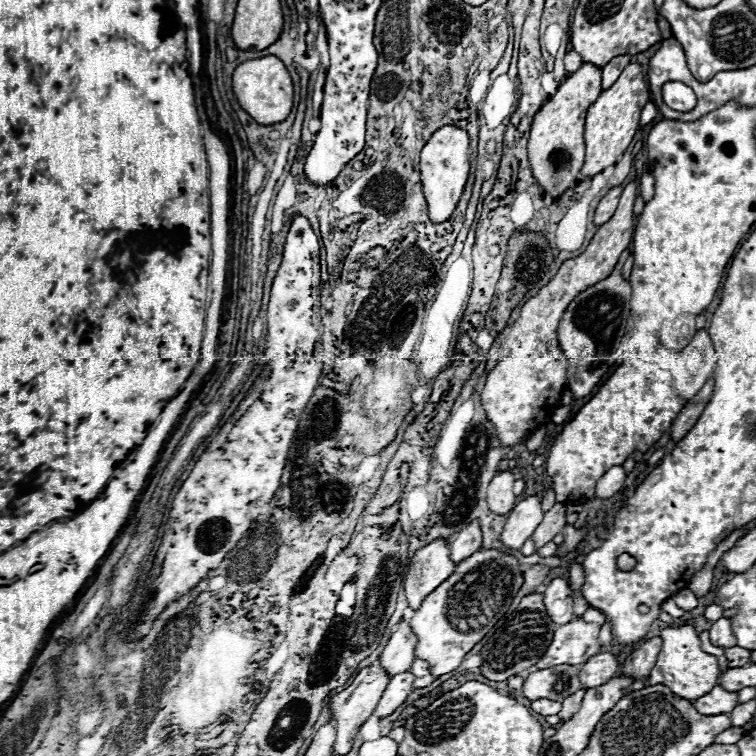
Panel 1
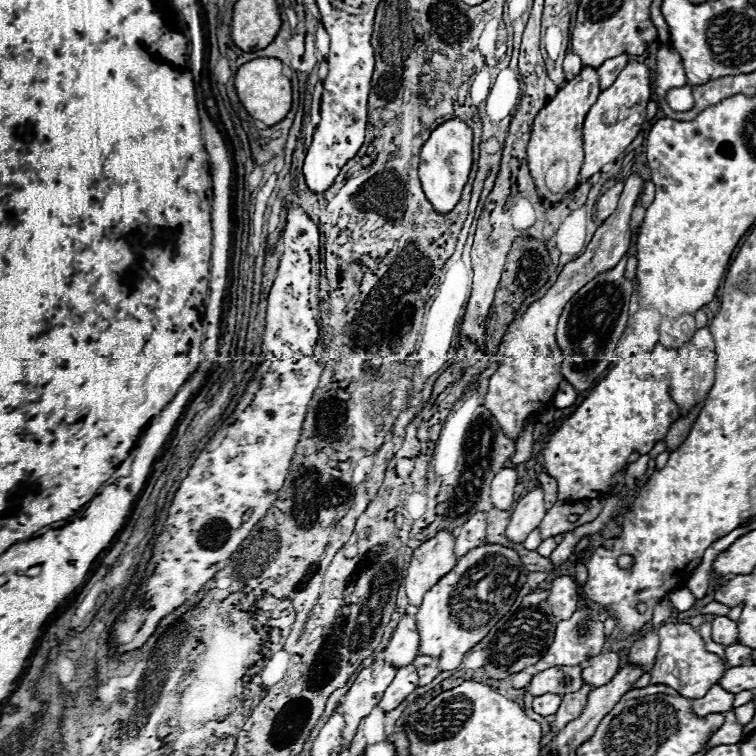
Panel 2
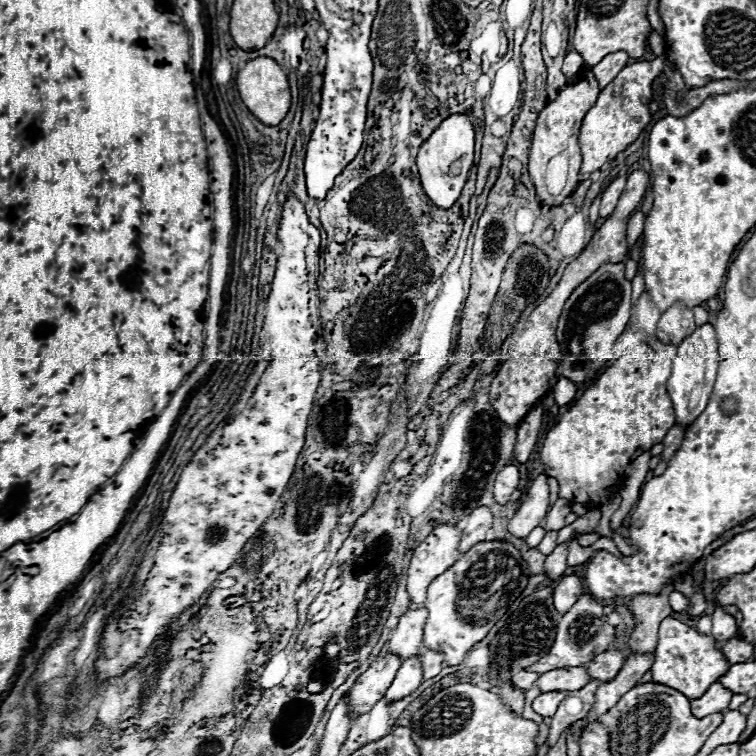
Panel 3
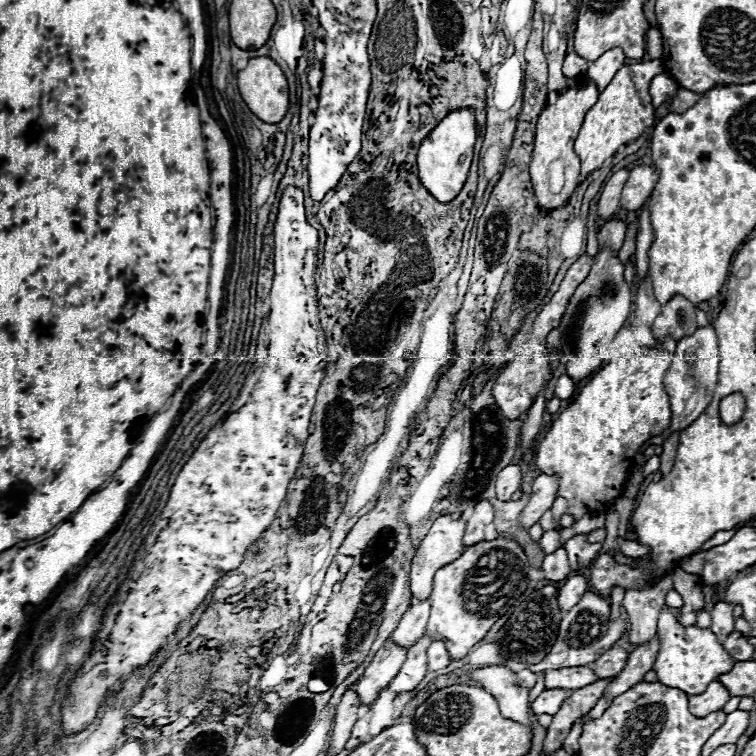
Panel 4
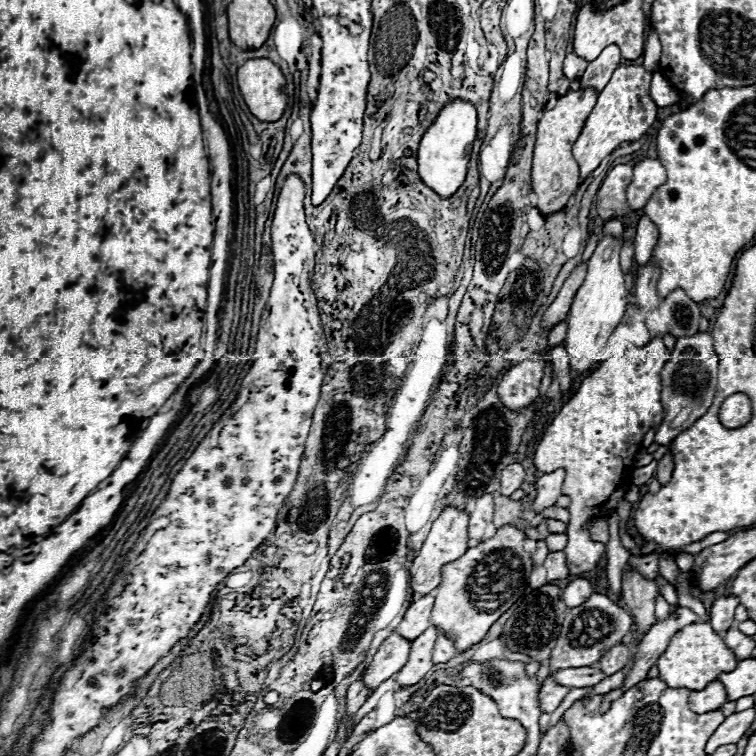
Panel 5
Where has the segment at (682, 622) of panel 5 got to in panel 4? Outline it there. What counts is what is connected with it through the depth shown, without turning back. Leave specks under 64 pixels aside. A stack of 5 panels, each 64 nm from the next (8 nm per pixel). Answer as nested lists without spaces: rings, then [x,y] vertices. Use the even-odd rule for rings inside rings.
[[[654,638],[650,644],[638,646],[634,652],[630,652],[624,670],[608,684],[608,690],[604,690],[602,696],[608,698],[608,702],[612,702],[616,696],[620,696],[626,690],[630,690],[632,686],[636,686],[644,678],[644,674],[648,670],[652,670],[654,662],[656,662],[658,648],[660,648],[660,640]]]

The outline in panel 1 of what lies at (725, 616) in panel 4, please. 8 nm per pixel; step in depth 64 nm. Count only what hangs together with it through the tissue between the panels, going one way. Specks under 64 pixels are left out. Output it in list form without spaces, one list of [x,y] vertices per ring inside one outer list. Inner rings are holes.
[[[720,618],[710,626],[710,640],[714,646],[720,646],[720,648],[736,646],[736,636],[732,632],[732,624],[728,618]]]

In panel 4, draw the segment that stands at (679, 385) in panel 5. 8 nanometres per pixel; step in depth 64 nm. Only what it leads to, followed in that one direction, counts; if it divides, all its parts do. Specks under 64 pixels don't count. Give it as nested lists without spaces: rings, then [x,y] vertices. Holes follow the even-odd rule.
[[[704,326],[704,328],[698,328],[692,336],[686,336],[682,340],[678,340],[678,350],[676,350],[676,354],[672,358],[672,364],[670,364],[670,368],[666,372],[666,378],[664,378],[664,386],[666,386],[666,392],[670,396],[672,422],[670,422],[670,428],[662,436],[656,436],[652,440],[652,444],[660,446],[670,432],[680,432],[680,430],[688,428],[706,410],[706,406],[712,402],[712,392],[716,388],[716,378],[718,378],[718,340],[716,340],[714,328]],[[690,402],[694,402],[694,408],[686,416],[684,410]]]

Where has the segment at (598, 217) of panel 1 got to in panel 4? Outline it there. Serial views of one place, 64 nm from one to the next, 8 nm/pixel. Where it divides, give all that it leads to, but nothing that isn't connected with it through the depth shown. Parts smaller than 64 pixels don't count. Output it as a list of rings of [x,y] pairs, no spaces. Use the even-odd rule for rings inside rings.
[[[618,170],[612,174],[612,178],[604,184],[604,190],[600,194],[600,200],[598,200],[598,216],[608,220],[612,218],[612,214],[616,214],[620,210],[620,194],[622,194],[622,188],[628,180],[628,170]]]

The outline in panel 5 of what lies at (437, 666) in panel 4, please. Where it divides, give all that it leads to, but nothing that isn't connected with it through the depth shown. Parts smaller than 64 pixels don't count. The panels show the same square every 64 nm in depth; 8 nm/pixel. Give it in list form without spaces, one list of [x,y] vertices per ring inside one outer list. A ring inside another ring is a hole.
[[[440,636],[434,644],[434,650],[432,650],[432,662],[434,664],[446,664],[448,660],[452,660],[454,654],[456,654],[456,650],[452,646],[452,640],[446,636]]]

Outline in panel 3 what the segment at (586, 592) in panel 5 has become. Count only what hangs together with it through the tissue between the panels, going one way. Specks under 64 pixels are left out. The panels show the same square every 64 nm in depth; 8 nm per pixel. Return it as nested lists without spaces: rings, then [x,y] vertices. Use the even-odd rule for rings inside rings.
[[[562,576],[552,592],[554,608],[560,614],[566,614],[578,602],[580,594],[584,594],[584,582],[578,576]]]

